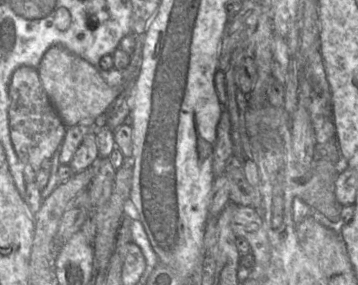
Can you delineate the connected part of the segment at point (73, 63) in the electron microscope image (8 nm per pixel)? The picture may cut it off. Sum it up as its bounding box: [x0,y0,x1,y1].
[37,45,137,127]

